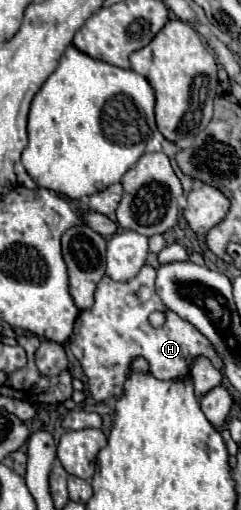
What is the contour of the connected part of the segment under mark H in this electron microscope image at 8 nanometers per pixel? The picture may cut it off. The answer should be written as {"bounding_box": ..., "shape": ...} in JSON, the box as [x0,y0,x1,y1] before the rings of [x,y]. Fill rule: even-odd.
{"bounding_box":[68,266,224,402],"shape":[[[142,266],[142,270],[128,282],[114,282],[104,276],[96,286],[92,308],[80,310],[76,318],[68,348],[88,376],[88,390],[96,402],[122,396],[130,362],[138,356],[144,356],[150,362],[150,372],[160,380],[184,378],[198,356],[210,358],[218,370],[224,366],[204,334],[162,306],[162,300],[154,292],[154,278],[156,270],[152,266]],[[154,310],[162,310],[166,314],[166,322],[160,328],[154,328],[148,322],[148,314]]]}

